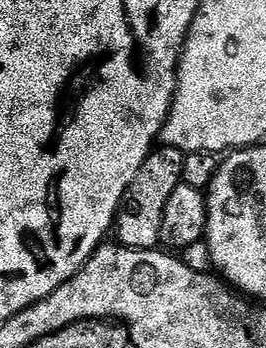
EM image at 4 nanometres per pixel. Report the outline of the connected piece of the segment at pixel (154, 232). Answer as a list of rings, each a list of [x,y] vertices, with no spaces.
[[[156,146],[151,155],[137,169],[137,177],[125,189],[123,199],[119,203],[119,213],[113,224],[114,234],[118,242],[124,247],[132,247],[138,251],[153,251],[160,246],[161,221],[165,217],[165,204],[173,194],[173,189],[183,182],[183,156],[184,152],[175,147]]]

